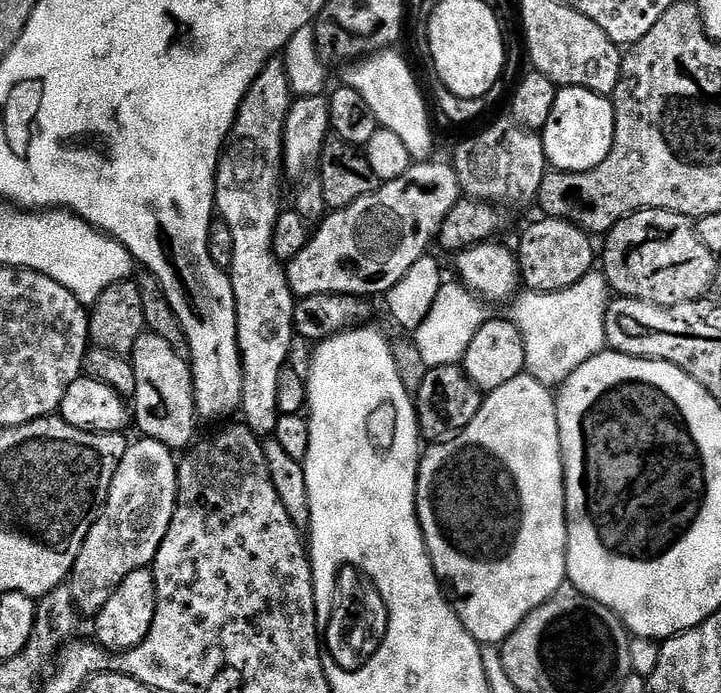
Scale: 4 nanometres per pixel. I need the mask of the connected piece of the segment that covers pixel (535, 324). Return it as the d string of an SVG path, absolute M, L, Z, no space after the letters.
M596 270L589 272L582 282L561 292L521 291L506 316L519 326L524 336L527 375L539 384L563 386L583 364L590 362L590 358L605 351L608 344L606 316L609 303L610 285Z

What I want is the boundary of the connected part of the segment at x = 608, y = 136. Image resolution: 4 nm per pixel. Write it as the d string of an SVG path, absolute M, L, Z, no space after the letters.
M566 88L559 93L556 110L551 120L548 121L548 127L543 129L542 139L544 141L544 152L548 155L548 163L557 172L594 172L597 168L608 163L613 155L614 149L618 144L618 119L616 120L616 108L612 105L613 101L606 96L599 96L596 92L591 92L585 88Z

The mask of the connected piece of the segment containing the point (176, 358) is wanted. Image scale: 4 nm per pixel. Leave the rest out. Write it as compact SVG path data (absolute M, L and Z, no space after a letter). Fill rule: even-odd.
M155 334L145 335L136 343L130 363L136 369L134 397L134 424L140 427L140 436L162 442L166 447L179 450L196 436L196 386L189 361L179 356L168 340Z

